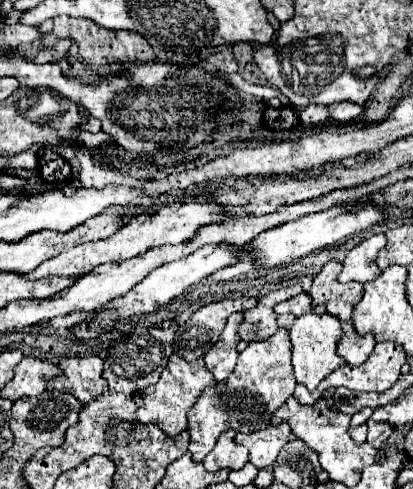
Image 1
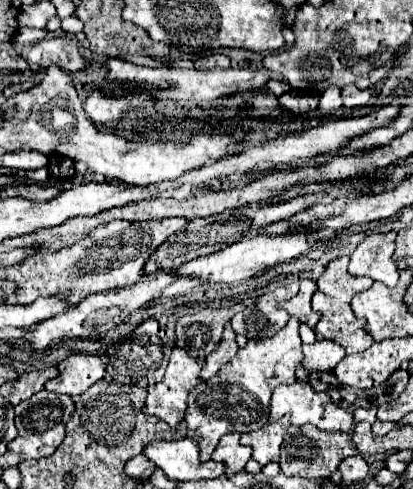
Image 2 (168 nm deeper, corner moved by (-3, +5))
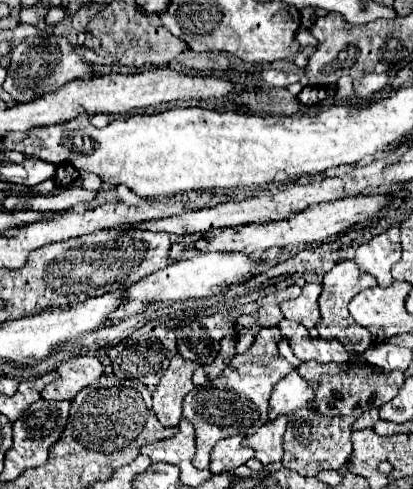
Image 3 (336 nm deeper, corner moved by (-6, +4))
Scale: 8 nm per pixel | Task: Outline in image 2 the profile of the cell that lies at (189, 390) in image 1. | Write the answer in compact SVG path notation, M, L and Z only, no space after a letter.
M174 347L164 379L148 387L148 415L156 415L170 427L176 427L184 419L188 393L200 383L202 365L202 359L194 359L184 349Z

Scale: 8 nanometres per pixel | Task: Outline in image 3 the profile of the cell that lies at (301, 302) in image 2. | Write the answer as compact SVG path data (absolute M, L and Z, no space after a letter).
M303 286L303 292L299 298L283 302L281 310L285 314L285 318L295 320L299 324L303 324L305 328L315 328L315 324L319 322L319 306L317 306L317 298L321 294L321 286Z

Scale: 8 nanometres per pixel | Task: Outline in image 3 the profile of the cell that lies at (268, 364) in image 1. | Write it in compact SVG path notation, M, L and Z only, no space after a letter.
M265 328L261 330L251 348L245 354L235 354L235 360L215 378L211 384L193 388L183 400L183 416L195 426L195 440L197 440L197 454L193 458L193 466L199 470L209 468L209 454L217 440L229 438L235 434L247 436L257 432L267 422L267 406L271 388L287 376L293 366L279 354L279 328Z

